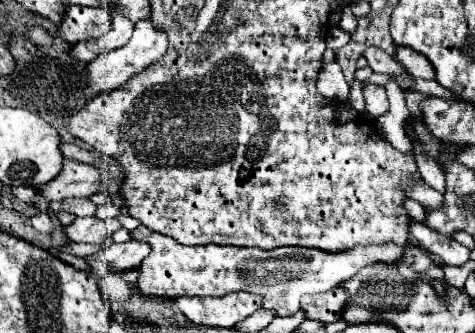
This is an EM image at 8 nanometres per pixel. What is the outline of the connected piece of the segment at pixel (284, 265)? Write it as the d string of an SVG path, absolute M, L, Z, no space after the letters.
M139 226L131 232L135 240L151 244L151 254L139 266L139 290L147 296L225 296L235 290L263 294L263 306L273 308L277 316L291 316L299 308L299 300L305 294L319 294L341 286L353 278L359 270L373 264L395 264L407 248L419 248L415 242L407 244L371 244L355 246L341 252L327 252L319 248L281 246L275 250L251 250L235 246L183 246L171 236L155 234L147 226Z

